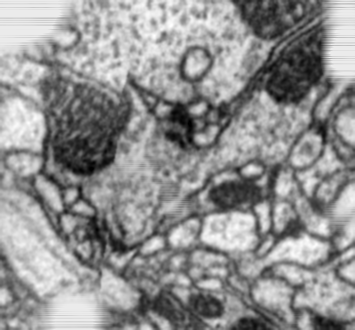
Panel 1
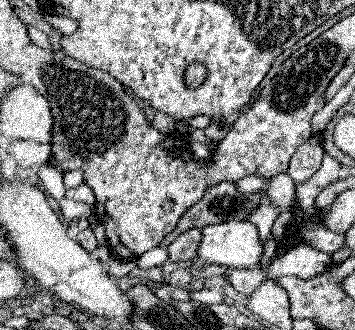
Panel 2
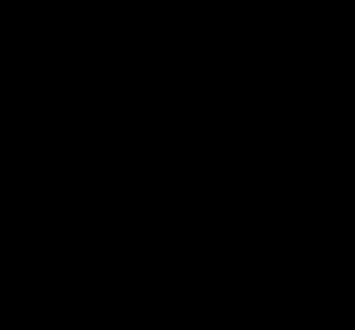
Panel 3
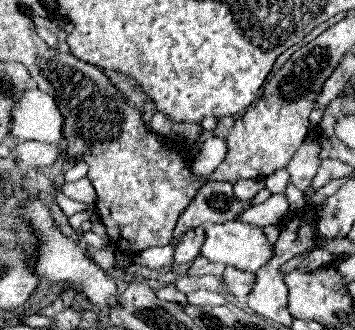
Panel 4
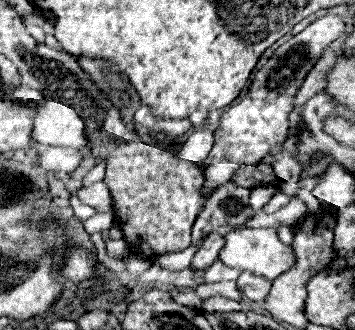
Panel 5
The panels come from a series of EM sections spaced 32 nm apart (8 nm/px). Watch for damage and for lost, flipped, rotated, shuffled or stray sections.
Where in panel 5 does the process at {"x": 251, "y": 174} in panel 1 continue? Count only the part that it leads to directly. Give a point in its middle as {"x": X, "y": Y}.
{"x": 260, "y": 195}

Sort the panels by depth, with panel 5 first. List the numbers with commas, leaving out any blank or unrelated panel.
5, 4, 2, 1

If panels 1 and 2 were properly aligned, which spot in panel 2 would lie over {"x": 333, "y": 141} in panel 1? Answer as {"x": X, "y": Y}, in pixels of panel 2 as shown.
{"x": 332, "y": 153}

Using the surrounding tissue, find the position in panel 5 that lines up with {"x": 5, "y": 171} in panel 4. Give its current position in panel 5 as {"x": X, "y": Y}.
{"x": 21, "y": 176}

